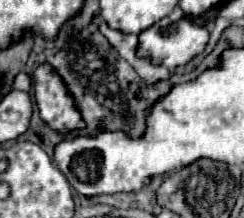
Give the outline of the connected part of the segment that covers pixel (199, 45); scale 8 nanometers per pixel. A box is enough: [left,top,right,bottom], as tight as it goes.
[136,18,208,68]

